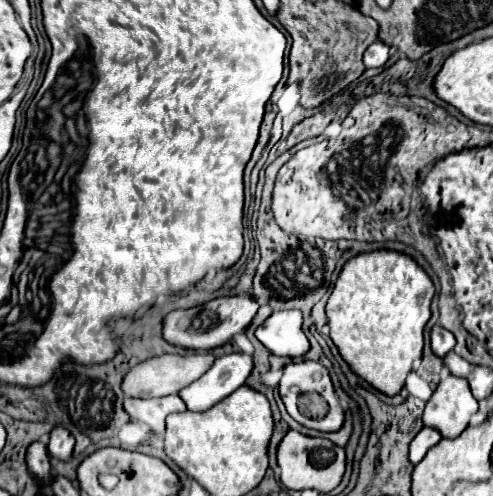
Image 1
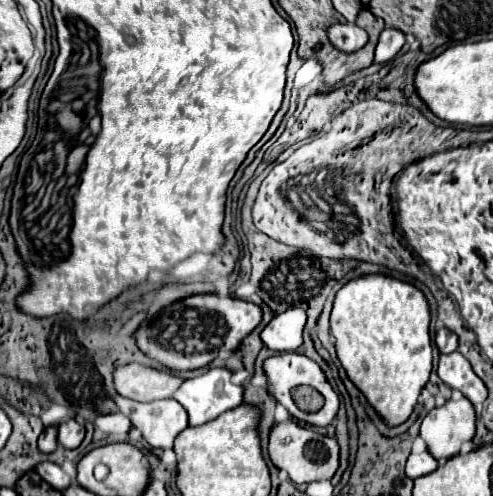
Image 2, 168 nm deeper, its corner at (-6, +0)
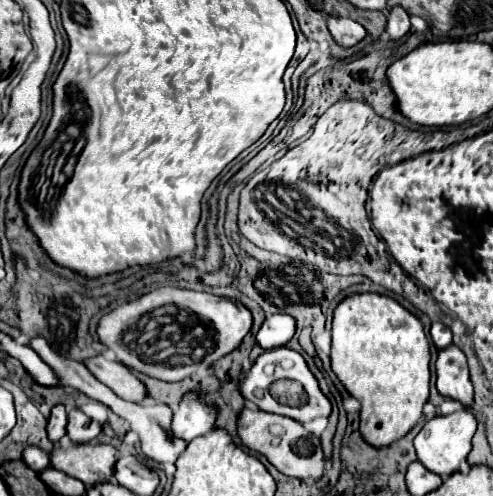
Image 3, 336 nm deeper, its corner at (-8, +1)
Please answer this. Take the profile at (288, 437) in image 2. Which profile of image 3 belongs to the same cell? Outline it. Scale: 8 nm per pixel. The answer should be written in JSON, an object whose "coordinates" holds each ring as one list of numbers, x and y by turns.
{"coordinates":[[248,405,238,415,238,437,242,445,264,455,280,473,296,479,320,479,324,473,324,455,320,439,308,433,298,421,274,413,266,413]]}

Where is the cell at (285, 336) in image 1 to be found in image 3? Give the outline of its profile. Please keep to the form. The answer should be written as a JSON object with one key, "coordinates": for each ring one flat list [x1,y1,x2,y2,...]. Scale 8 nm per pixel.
{"coordinates":[[268,315,262,323,256,341,262,349,276,349,286,345,296,331,296,323,290,315]]}

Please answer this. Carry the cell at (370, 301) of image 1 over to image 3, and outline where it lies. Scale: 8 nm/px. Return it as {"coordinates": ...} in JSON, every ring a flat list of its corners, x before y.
{"coordinates":[[362,293,336,307,332,335,332,371,346,391,360,401,362,439,374,449,390,447,414,427,428,401,430,351,422,323,394,299]]}

